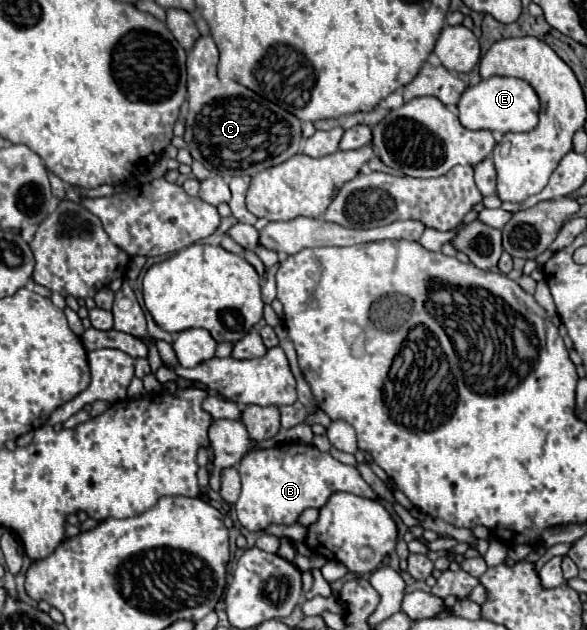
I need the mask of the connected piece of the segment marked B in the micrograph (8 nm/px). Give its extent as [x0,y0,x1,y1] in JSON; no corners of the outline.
[235,441,379,531]

